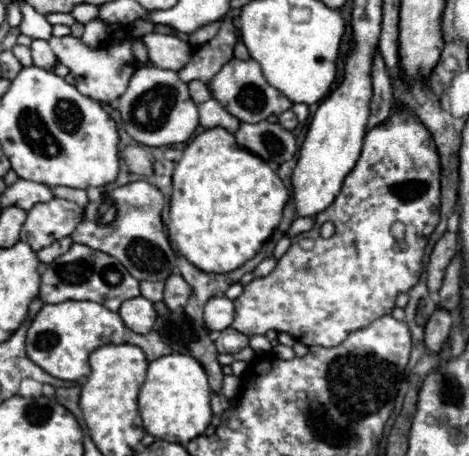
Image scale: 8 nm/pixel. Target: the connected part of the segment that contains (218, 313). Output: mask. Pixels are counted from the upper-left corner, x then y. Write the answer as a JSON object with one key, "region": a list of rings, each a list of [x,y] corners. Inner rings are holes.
{"region":[[[213,296],[205,304],[205,325],[210,331],[221,332],[231,326],[235,318],[235,306],[227,296]]]}

